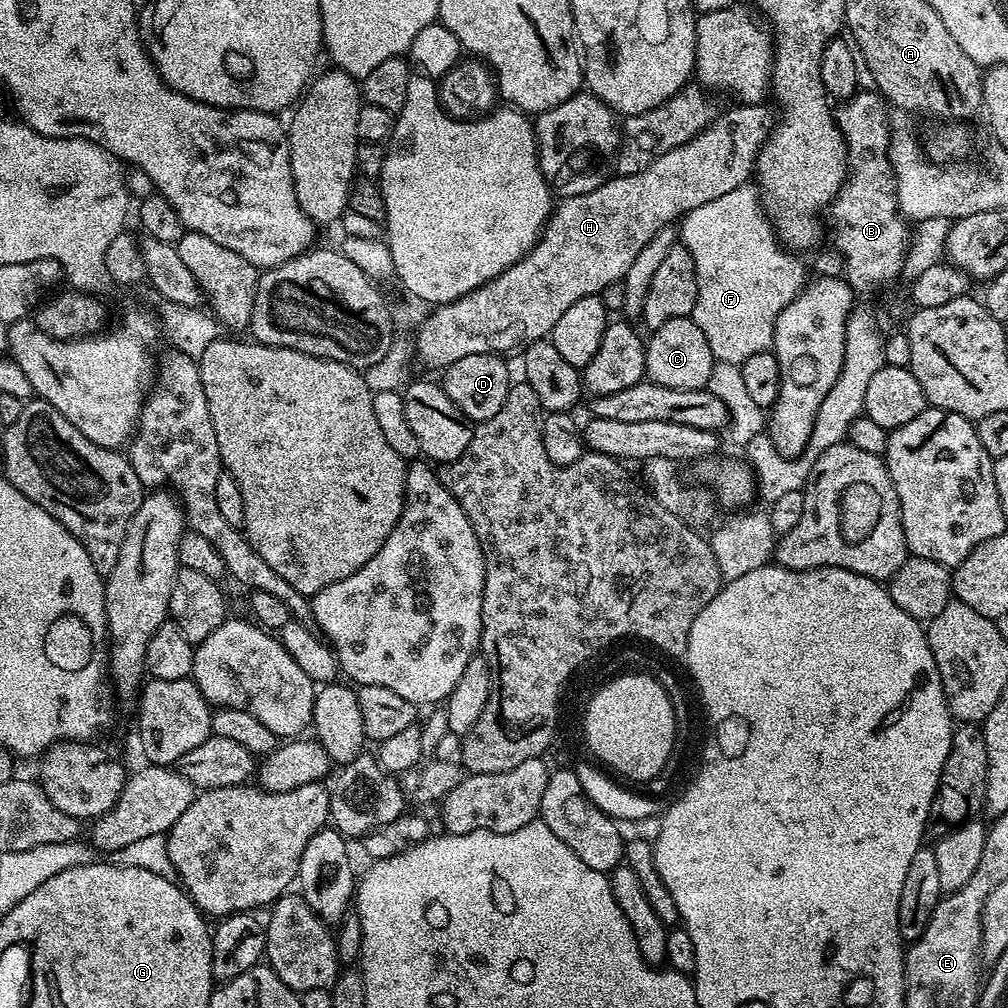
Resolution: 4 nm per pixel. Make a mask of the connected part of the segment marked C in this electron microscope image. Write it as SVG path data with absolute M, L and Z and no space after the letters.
M686 316L670 318L651 335L647 337L644 350L644 370L651 383L671 388L703 388L709 383L714 357L706 334L702 334L695 320Z

